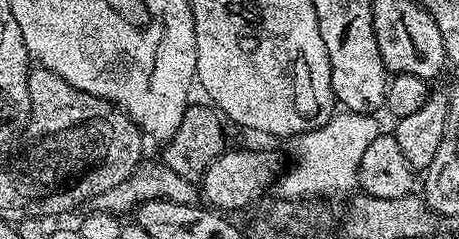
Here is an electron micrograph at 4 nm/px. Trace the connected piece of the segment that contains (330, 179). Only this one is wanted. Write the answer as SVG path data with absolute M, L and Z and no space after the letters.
M342 110L319 129L296 136L292 143L293 159L297 164L285 176L280 176L280 194L286 199L301 201L313 197L348 196L356 192L359 161L363 161L367 145L371 145L371 141L375 141L375 137L383 131L383 127L377 124L377 118L376 114L354 115L351 111Z

